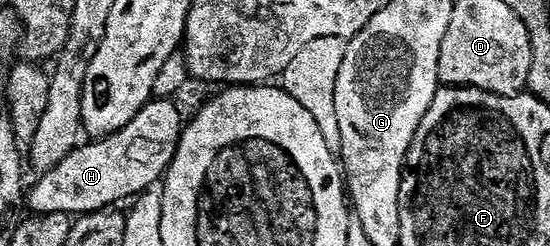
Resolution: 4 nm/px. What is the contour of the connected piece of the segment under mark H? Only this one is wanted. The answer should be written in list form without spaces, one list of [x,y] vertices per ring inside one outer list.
[[[153,99],[116,134],[107,135],[82,145],[71,152],[52,170],[45,171],[36,186],[29,189],[26,202],[34,210],[35,215],[68,214],[81,216],[112,208],[110,206],[128,198],[135,199],[147,193],[157,181],[165,177],[172,160],[179,148],[182,139],[184,119],[178,110],[178,105],[173,99]]]

